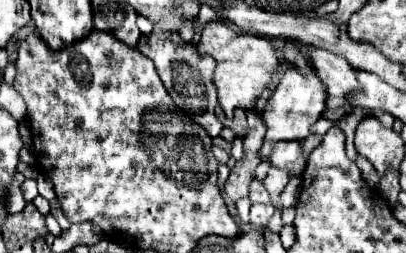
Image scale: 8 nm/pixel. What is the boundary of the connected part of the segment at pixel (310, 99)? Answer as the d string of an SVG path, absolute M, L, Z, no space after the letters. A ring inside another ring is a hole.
M296 68L286 70L286 74L282 76L278 88L274 90L274 94L268 100L268 104L264 108L264 114L262 114L264 122L268 126L268 132L266 132L266 138L264 138L260 154L264 158L268 158L268 154L272 152L272 146L278 140L288 140L288 138L290 140L304 140L310 134L310 126L324 114L326 98L328 98L326 86L316 76L314 70L308 76L300 74L300 70L296 70Z

